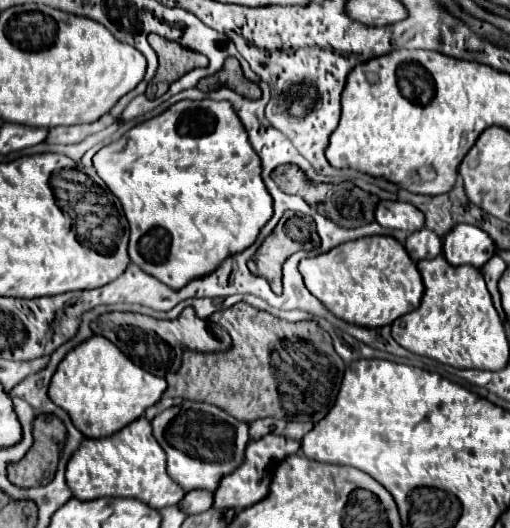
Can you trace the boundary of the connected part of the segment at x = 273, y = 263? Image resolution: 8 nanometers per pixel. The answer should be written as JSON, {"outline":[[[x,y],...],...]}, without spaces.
{"outline":[[[285,212],[275,230],[263,240],[253,256],[257,274],[263,276],[275,294],[281,294],[281,264],[297,250],[319,246],[313,220],[307,214]]]}

